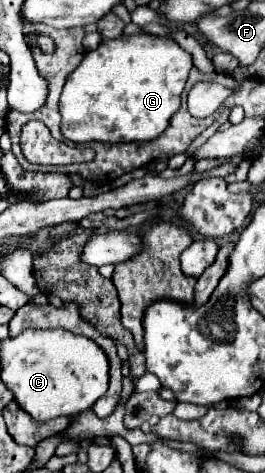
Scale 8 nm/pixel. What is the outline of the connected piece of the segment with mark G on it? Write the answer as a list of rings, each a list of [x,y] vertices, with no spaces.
[[[131,34],[115,40],[105,40],[97,50],[87,52],[85,60],[73,70],[65,82],[61,94],[61,132],[67,140],[75,144],[83,142],[145,142],[157,138],[169,126],[171,116],[177,112],[181,104],[181,92],[185,88],[189,70],[191,70],[191,54],[185,52],[175,40],[149,36],[149,34]]]

